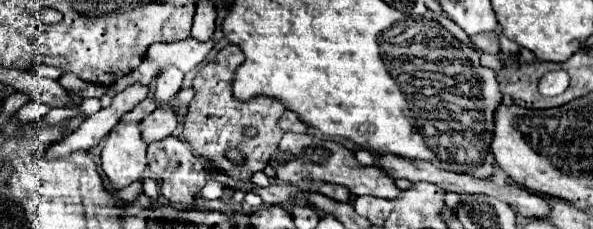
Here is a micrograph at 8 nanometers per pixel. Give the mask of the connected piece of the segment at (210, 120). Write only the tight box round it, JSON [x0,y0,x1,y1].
[182,44,286,180]

